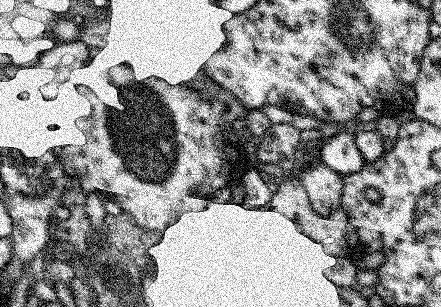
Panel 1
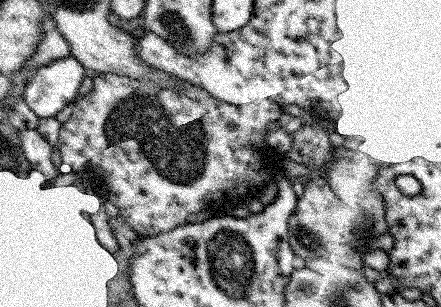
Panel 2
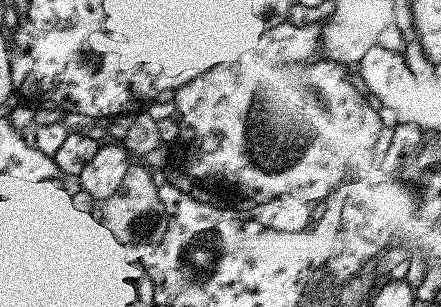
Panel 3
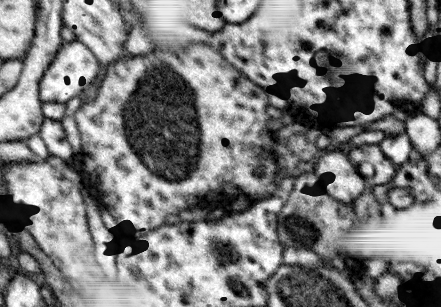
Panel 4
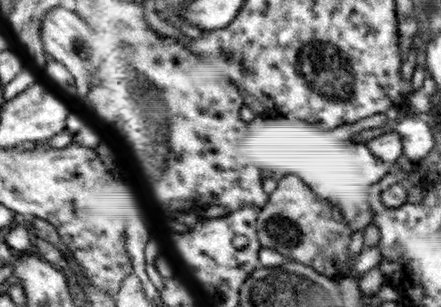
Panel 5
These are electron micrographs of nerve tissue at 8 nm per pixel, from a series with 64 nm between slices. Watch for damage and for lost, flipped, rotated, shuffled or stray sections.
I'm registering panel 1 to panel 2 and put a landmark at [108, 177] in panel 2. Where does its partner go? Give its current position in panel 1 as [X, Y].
[81, 175]

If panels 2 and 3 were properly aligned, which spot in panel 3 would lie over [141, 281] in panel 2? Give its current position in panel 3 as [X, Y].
[293, 277]

